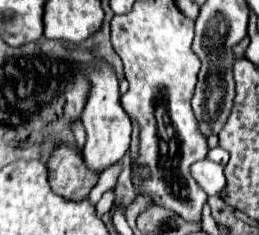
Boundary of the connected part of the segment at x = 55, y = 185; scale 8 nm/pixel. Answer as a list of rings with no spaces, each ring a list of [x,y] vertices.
[[[57,144],[47,162],[51,190],[71,202],[81,202],[97,184],[101,172],[85,166],[83,150],[69,144]]]

